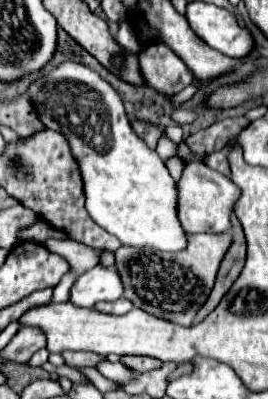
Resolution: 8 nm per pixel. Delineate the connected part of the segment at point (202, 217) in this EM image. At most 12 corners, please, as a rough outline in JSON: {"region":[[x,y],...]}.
{"region":[[187,163],[177,217],[187,233],[225,233],[237,201],[229,177]]}

